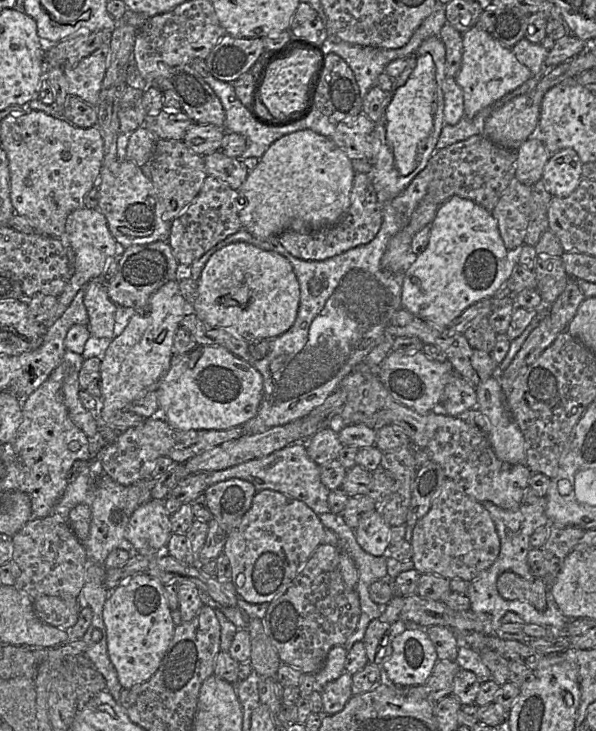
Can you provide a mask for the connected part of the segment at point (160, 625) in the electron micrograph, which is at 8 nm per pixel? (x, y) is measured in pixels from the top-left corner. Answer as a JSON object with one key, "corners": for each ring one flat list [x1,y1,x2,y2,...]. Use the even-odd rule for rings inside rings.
{"corners":[[147,573,131,577,109,593,103,608,103,621,107,632,107,650,118,674,118,681,123,688,129,689,146,682,159,668,174,635,175,625,171,611,164,595,164,585]]}

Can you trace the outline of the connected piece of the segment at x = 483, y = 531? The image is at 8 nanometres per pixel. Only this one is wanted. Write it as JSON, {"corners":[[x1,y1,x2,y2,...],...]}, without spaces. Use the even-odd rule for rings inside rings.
{"corners":[[448,478,437,491,427,514,414,526,410,544,411,560,420,574,468,582,487,570,500,552,500,539,489,512,481,502,467,495,459,484]]}

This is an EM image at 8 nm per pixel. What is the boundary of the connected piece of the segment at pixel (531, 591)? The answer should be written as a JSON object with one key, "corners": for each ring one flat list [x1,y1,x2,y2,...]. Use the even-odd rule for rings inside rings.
{"corners":[[503,572,497,579,500,596,506,600,521,600,542,612,547,608,547,586,542,579,524,580,513,572]]}

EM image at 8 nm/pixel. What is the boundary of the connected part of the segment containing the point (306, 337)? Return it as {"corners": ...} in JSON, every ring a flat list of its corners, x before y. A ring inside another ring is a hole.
{"corners":[[432,158,406,189,382,205,382,224,375,238,365,245,351,248,325,260,303,260,291,255,280,243,278,236,257,238,245,229,240,229,219,242,190,266,191,278,198,282,209,258,218,250,235,242,247,242,261,249,274,251,288,259,294,268,300,286,300,302,293,325,283,334,269,340,267,355,252,363,263,378,263,396,255,417,242,425,246,434,256,434,272,427,284,425,308,415,332,394,340,382,352,370,364,362,367,355,385,340,385,329,396,312,402,309,402,284,404,274,393,274,381,268,381,258,390,239,406,226,419,202,427,194,433,177]]}

